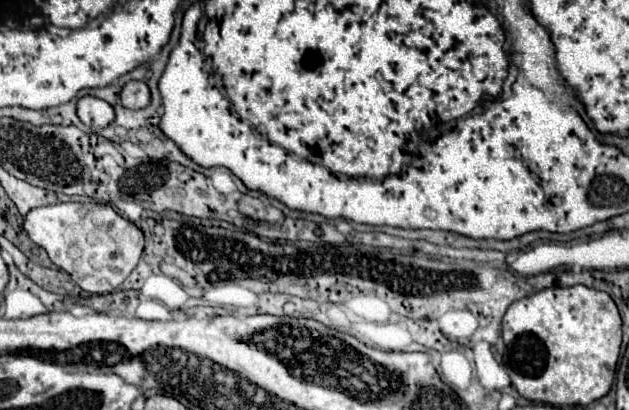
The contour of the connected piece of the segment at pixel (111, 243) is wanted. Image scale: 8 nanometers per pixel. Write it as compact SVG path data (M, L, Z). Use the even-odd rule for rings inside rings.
M69 202L69 204L49 204L41 208L33 208L23 216L23 228L29 234L29 238L47 250L51 262L65 270L73 282L89 292L89 294L109 294L113 292L137 266L141 252L143 252L143 234L141 230L131 224L129 220L121 218L109 204L81 204L81 202Z

